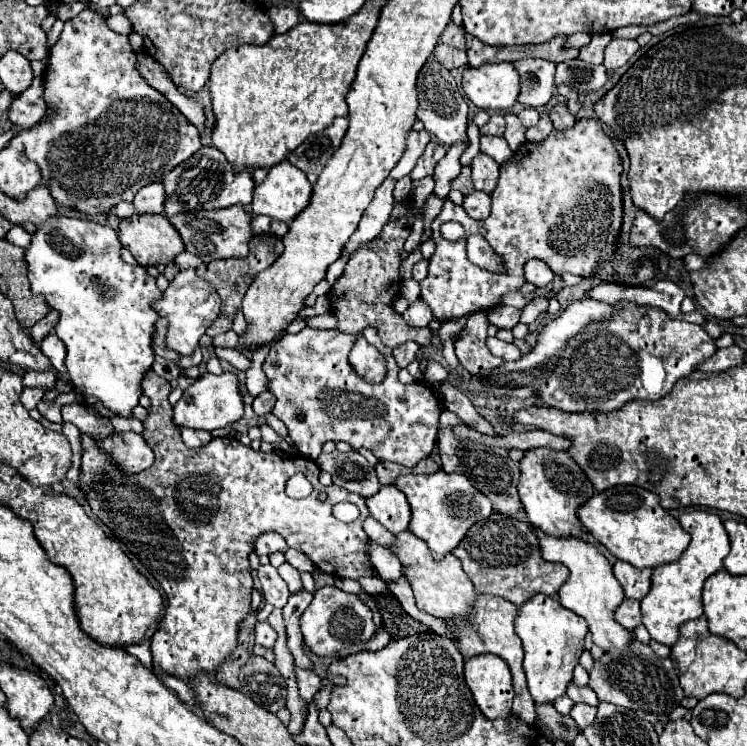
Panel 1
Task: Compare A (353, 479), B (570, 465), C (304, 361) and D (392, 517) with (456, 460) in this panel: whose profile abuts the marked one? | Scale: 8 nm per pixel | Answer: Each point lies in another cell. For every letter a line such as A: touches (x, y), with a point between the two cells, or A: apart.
A: apart
B: touches (516, 487)
C: touches (436, 435)
D: apart

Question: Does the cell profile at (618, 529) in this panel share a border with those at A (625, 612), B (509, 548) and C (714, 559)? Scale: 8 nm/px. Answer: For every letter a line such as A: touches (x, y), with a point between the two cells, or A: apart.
A: apart
B: apart
C: touches (682, 550)

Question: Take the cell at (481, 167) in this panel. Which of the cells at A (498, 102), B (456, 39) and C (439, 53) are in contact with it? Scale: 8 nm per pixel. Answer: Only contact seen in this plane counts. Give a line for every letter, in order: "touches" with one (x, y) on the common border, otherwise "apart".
A: apart
B: apart
C: apart

